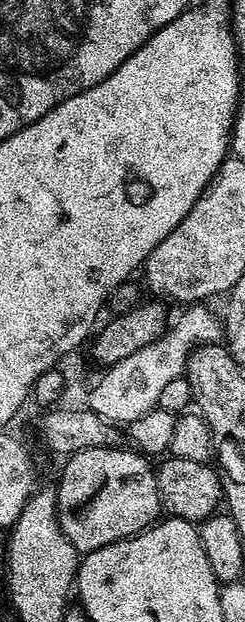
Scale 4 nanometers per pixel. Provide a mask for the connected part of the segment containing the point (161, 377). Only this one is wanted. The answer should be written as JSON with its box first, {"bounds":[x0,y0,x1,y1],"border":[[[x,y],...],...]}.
{"bounds":[88,305,222,425],"border":[[[189,305],[182,311],[185,312],[178,319],[176,316],[175,322],[160,339],[151,345],[143,345],[143,349],[131,353],[131,357],[123,357],[123,361],[100,372],[101,380],[89,391],[88,410],[114,425],[134,423],[136,419],[143,417],[143,413],[152,411],[157,406],[159,392],[170,381],[184,376],[189,354],[195,347],[200,347],[203,343],[215,343],[222,338],[222,320],[218,312],[216,315],[209,305]]]}

